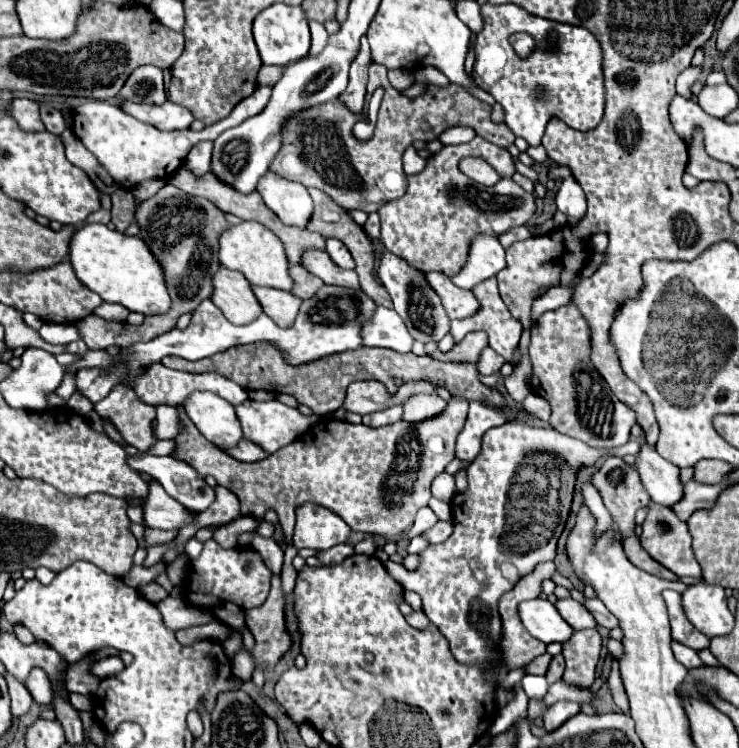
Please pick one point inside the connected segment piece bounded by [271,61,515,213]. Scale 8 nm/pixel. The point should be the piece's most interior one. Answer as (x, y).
(318, 148)

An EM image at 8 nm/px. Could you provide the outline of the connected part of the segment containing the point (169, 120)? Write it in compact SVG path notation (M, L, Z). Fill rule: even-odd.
M123 101L123 111L137 117L139 121L151 123L153 127L161 129L161 131L171 131L171 129L187 129L193 123L193 115L189 113L189 109L185 109L183 105L165 101L163 105L139 105L139 103L131 103L131 101Z

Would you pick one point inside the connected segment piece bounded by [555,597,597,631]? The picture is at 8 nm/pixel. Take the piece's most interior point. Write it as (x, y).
(574, 613)

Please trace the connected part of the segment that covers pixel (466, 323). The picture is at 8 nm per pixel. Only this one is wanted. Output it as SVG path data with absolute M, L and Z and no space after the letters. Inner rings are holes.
M495 277L487 279L487 281L481 281L477 285L477 289L473 289L473 293L477 295L479 303L481 303L481 309L477 315L469 317L469 319L463 319L463 321L451 321L451 335L455 339L455 343L459 343L467 333L471 331L485 331L489 336L489 346L494 349L499 355L509 362L513 356L515 347L519 345L519 337L521 337L521 323L509 313L507 305L501 301L501 295L499 295L499 289L497 289L497 281Z

